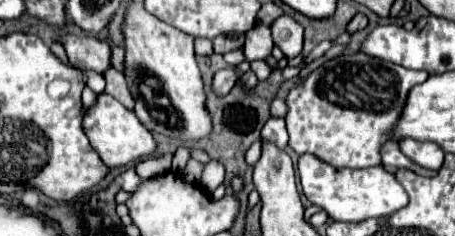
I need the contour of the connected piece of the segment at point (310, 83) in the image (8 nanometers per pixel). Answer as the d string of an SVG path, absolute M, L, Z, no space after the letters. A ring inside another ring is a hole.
M362 51L324 61L284 97L288 105L288 145L296 153L314 153L334 167L378 165L380 147L388 141L386 129L398 119L398 113L406 103L406 93L426 79L426 71L402 69L402 65L370 57Z

